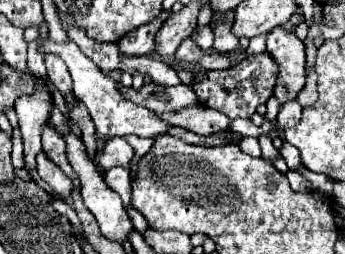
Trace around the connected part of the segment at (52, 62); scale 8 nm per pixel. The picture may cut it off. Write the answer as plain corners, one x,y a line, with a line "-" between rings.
44,54
44,62
48,68
48,76
54,82
54,86
62,92
62,96
68,102
74,102
74,94
72,94
72,78
64,66
62,58
56,58
56,54

